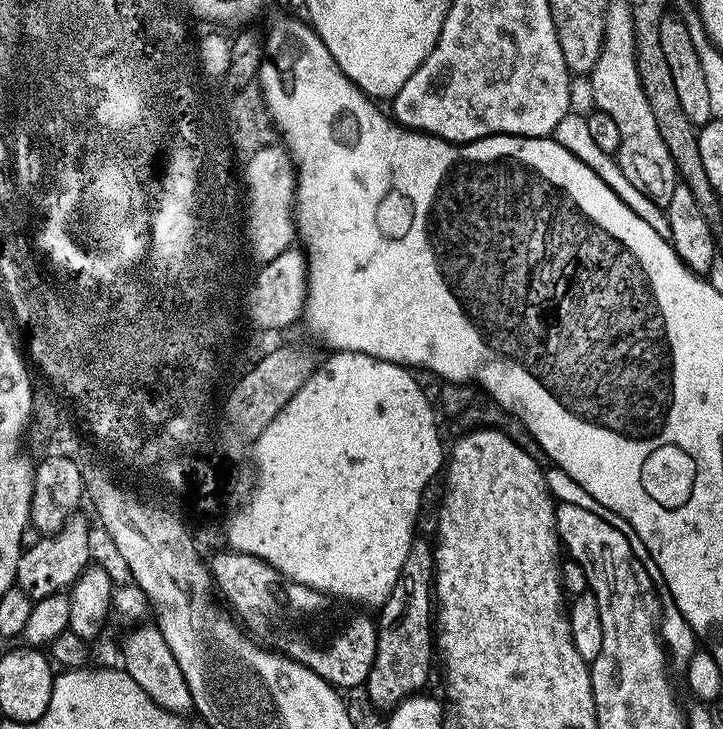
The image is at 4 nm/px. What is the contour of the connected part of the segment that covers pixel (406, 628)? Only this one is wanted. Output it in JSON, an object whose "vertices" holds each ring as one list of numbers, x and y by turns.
{"vertices":[[420,538,413,539,410,554,406,554,404,570,400,573,400,581,394,586,379,609,378,629,376,631,376,657,370,668,366,681,368,700,376,708,391,710,401,704,409,696,414,696,425,691,428,684,428,675,432,672,432,656,434,660,434,592,430,581,434,576,434,548]]}

